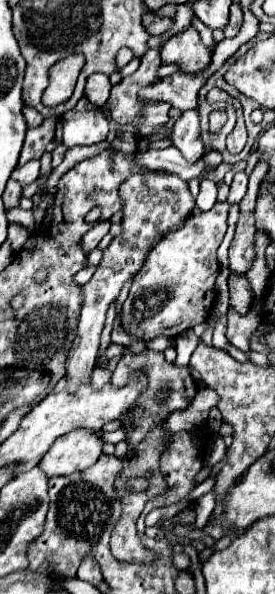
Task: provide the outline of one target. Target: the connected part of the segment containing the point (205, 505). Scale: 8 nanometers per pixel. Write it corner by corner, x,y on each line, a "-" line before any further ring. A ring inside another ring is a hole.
210,490
208,494
204,494
198,502
196,502
196,528
204,528
210,520
210,514
216,506
218,496
214,494
214,490

